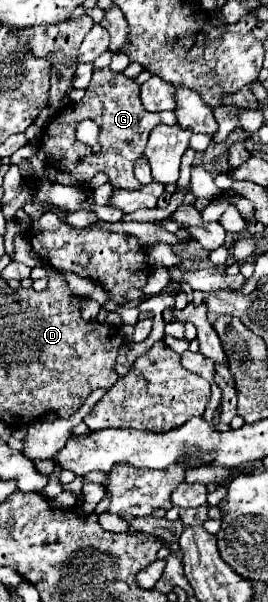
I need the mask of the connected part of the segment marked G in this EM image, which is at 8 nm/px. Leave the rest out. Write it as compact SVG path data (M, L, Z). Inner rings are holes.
M94 68L92 82L86 88L86 96L80 102L68 104L66 108L62 108L60 118L50 120L50 124L44 128L36 158L28 158L18 164L24 180L30 184L28 186L30 194L28 194L28 202L24 204L24 212L32 220L38 220L44 212L52 210L52 204L46 204L46 202L34 204L34 196L38 192L36 186L40 182L56 182L56 184L84 188L92 180L94 174L104 172L110 176L114 188L140 190L142 184L134 176L134 164L144 154L146 140L152 128L156 128L158 124L160 124L160 116L148 112L142 106L140 86L132 78L126 78L124 74L114 74L108 68L104 70ZM84 118L90 118L100 126L96 150L78 142L74 136L78 122Z

